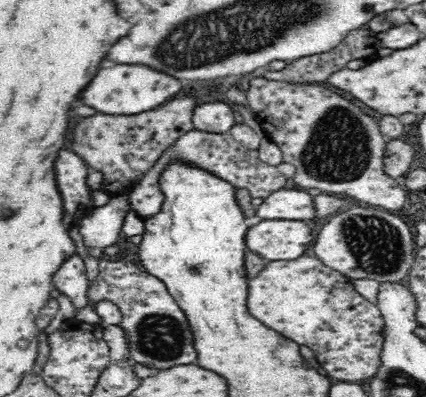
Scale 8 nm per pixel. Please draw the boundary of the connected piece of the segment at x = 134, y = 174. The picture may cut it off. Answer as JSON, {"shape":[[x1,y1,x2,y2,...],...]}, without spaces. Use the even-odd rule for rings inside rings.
{"shape":[[181,96,157,106,151,112,137,116,89,116,73,126,71,150,81,154,89,170,103,173,101,190,110,197,127,195,153,168,158,158,181,135,195,129,191,116,197,100,193,96]]}

